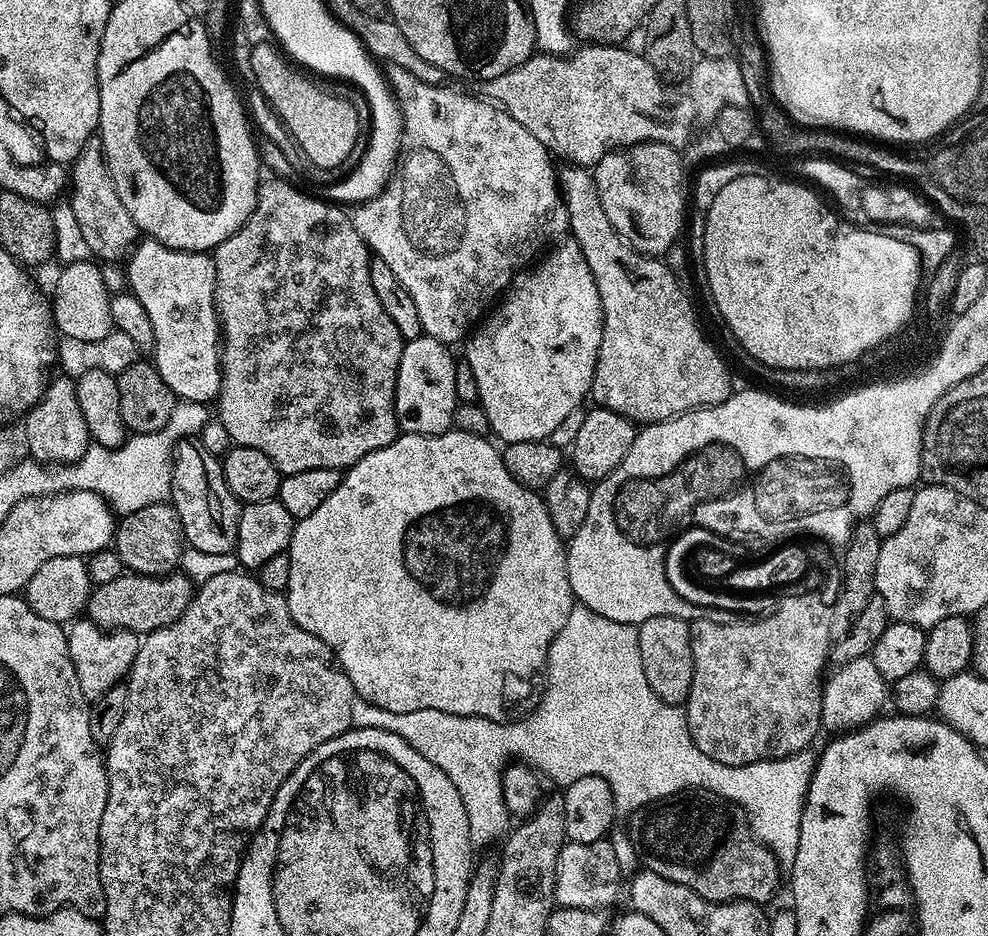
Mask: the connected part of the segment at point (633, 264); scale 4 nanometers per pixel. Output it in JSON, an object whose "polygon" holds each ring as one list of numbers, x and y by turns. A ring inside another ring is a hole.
{"polygon":[[569,163,564,167,566,168,563,169,561,167,558,172,558,187,566,206,568,232,571,239,578,242,578,246,582,250,582,255,586,257,586,266,590,266,590,274,594,274,594,286,598,286,598,298,600,299,602,314,604,315,602,342,598,350,596,369,594,370,594,378,592,379,591,399,593,401,596,399,595,403,599,407,606,410,614,410,626,417,627,420,631,420,640,426,645,424,659,424,662,420,669,420,671,416,679,416,681,412,690,412,693,408,709,408,712,404,721,404,725,398,732,395,734,385,732,385,731,378,728,377,728,368,724,365,723,358,716,353,715,346,704,337,704,332,700,329,699,322,696,321,696,312,692,309,689,294,683,293,678,288,678,282,675,281,673,274,667,269,663,259,655,256,646,256,643,252,639,252,616,233,614,226,610,226,610,218,606,218,606,210,602,210,602,206,600,205,595,175,587,167,580,167,577,164]]}

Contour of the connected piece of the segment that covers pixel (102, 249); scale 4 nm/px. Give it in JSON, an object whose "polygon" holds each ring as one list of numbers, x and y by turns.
{"polygon":[[93,138,82,146,78,158,74,158,70,165,70,203,74,210,74,219,78,227,82,229,82,238,86,241,89,253,100,262,120,262,129,255,130,249,137,243,138,229,134,218,130,218,130,210,126,210,122,198,118,198,118,190,114,186,114,178,108,169,108,163,104,161,104,147,99,139]]}

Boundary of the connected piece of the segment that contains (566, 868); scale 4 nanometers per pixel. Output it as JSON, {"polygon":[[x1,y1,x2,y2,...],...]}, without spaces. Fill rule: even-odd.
{"polygon":[[605,838,598,842,574,842,568,840,558,854,558,866,556,867,556,885,554,886,554,894,556,895,555,903,562,908,595,908,597,910,608,910,608,907,615,902,616,899,621,899,622,896,622,880,620,884,620,856,616,853,616,848,611,844,611,839]]}

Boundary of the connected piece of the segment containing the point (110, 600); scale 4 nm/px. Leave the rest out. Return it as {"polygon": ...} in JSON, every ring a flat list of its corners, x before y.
{"polygon":[[180,570,167,576,143,576,128,572,114,578,114,582,95,585,91,589,86,607,87,619,100,628,147,634,173,624,190,606,194,583]]}

